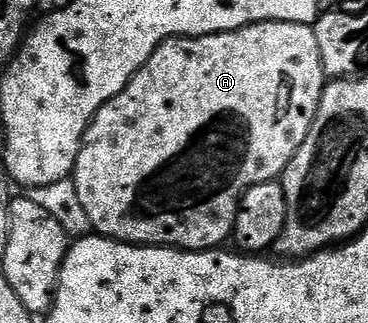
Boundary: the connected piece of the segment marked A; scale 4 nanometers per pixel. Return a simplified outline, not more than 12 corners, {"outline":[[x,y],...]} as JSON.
{"outline":[[314,26],[168,38],[96,112],[92,231],[198,251],[305,144]]}

